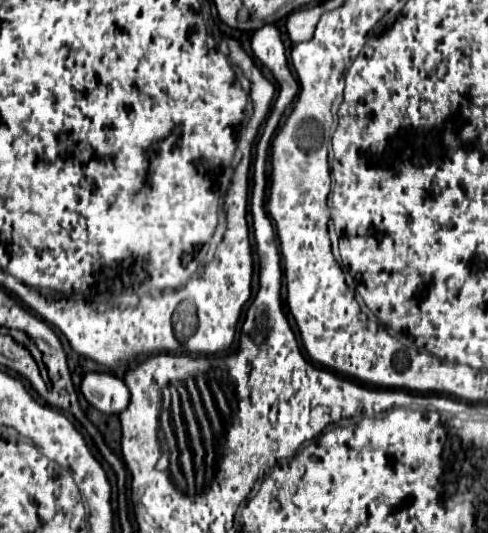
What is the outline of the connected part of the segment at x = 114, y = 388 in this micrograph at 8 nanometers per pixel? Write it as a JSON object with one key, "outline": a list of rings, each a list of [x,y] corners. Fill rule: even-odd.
{"outline":[[[88,373],[82,379],[82,393],[92,407],[108,415],[122,413],[130,403],[126,383],[110,373]]]}

